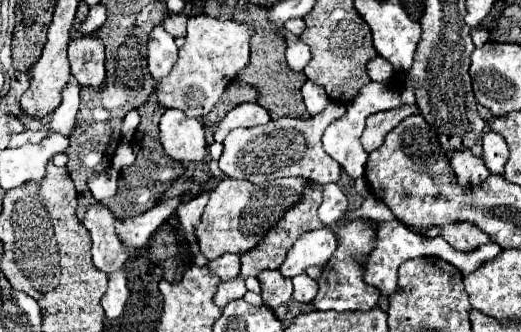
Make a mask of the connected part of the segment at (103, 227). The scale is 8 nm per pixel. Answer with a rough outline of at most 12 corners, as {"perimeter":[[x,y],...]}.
{"perimeter":[[102,203],[86,211],[94,267],[110,275],[128,259]]}

